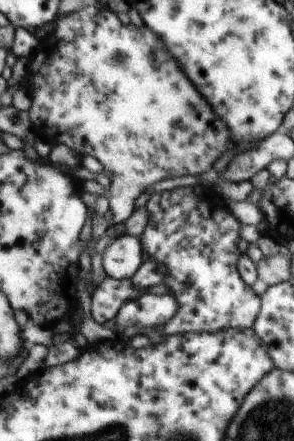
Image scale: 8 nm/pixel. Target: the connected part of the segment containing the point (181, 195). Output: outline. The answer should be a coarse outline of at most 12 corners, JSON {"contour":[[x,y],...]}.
{"contour":[[191,187],[151,194],[138,239],[178,311],[129,342],[252,328],[242,224]]}

